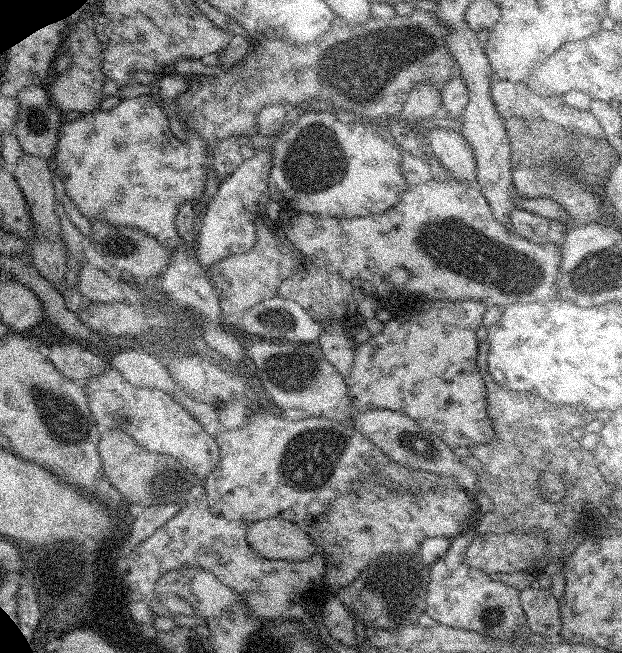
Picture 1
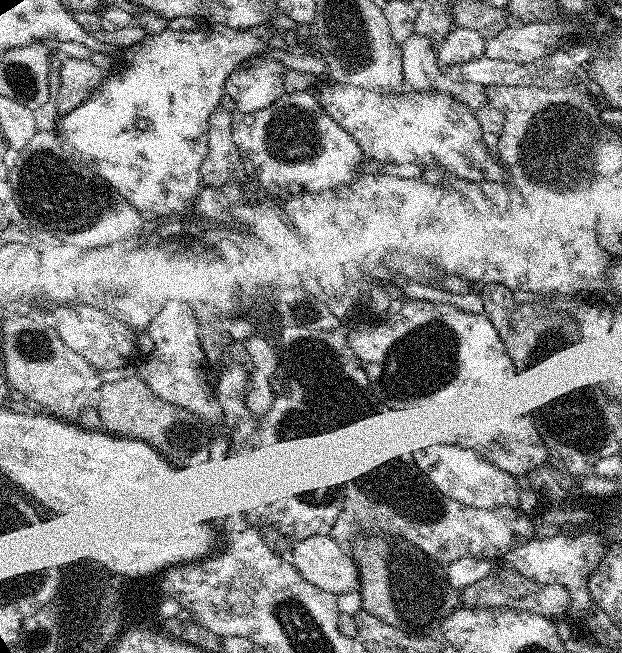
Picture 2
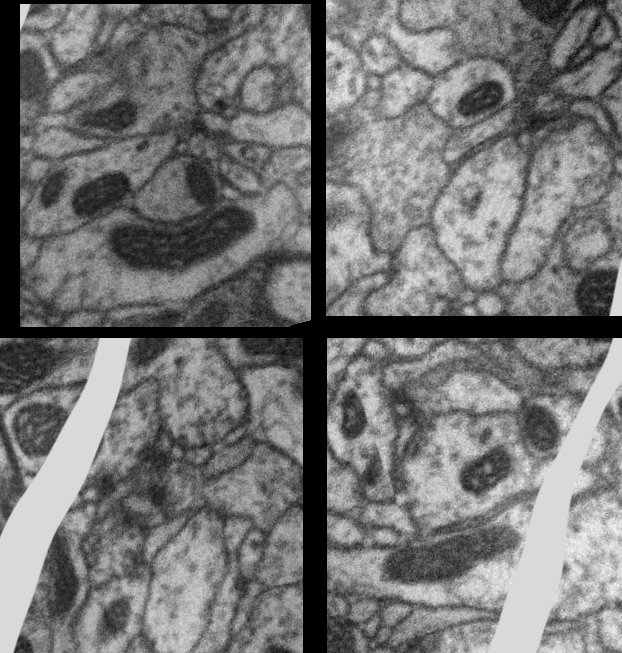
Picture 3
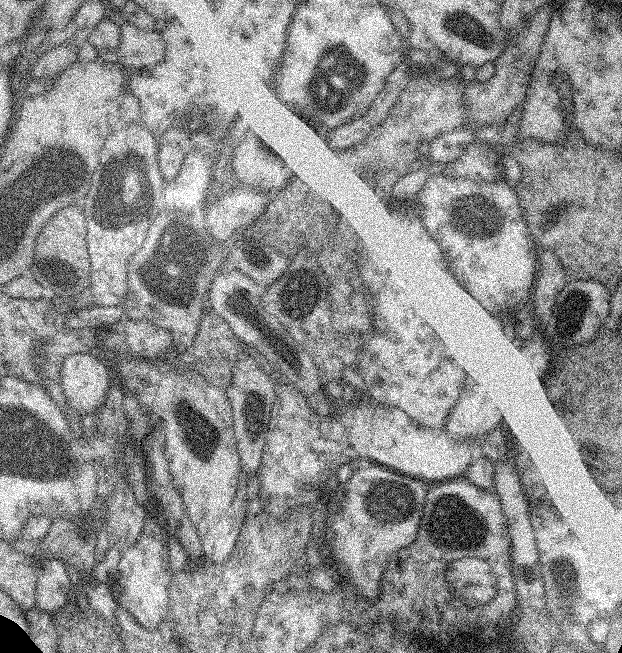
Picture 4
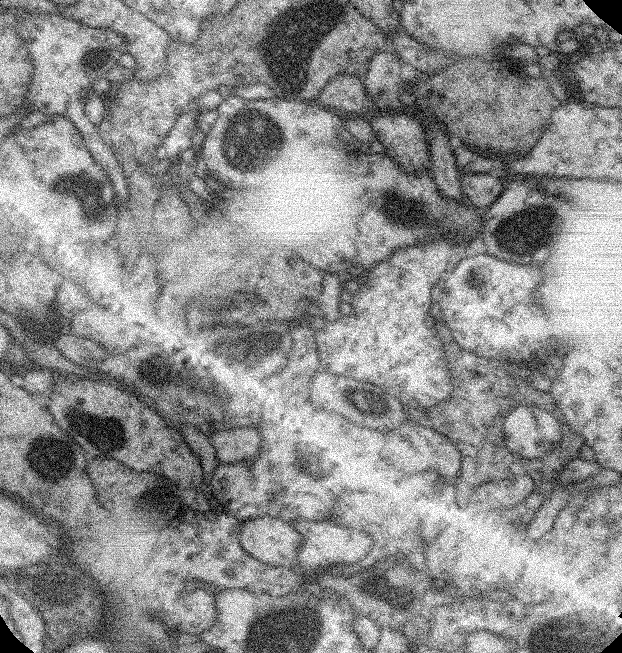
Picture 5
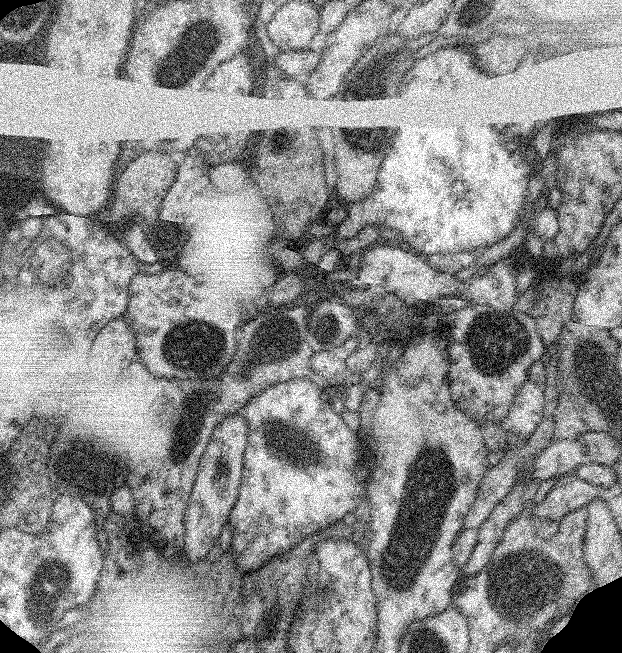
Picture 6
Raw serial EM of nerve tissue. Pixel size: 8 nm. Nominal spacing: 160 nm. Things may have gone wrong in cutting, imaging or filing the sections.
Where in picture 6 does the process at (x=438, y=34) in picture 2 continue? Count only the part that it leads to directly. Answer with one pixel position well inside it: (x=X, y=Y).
(x=603, y=448)

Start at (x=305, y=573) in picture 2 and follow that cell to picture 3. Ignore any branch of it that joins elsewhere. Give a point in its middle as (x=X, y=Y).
(x=260, y=90)

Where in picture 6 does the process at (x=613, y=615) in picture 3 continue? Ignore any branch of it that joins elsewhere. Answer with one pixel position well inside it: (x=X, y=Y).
(x=296, y=22)

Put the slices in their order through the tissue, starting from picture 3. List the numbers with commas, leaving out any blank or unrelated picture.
3, 4, 5, 1, 6, 2

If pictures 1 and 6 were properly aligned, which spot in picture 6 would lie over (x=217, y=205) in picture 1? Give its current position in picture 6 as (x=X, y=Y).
(x=405, y=254)

